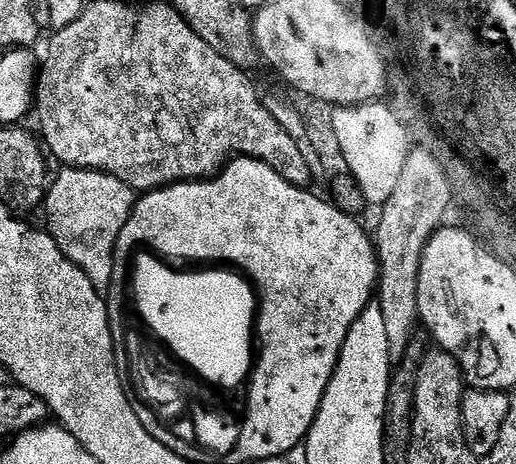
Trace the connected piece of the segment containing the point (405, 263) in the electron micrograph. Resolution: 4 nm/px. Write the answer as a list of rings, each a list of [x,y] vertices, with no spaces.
[[[421,146],[411,149],[406,165],[402,168],[401,179],[394,188],[390,199],[381,207],[378,230],[374,232],[377,258],[380,261],[380,279],[377,282],[376,304],[382,308],[385,317],[386,336],[390,339],[390,350],[394,358],[399,358],[405,352],[411,338],[418,328],[419,314],[417,312],[418,272],[421,271],[421,258],[425,245],[441,226],[449,208],[453,205],[454,197],[447,178],[446,169],[439,164],[432,154]]]

